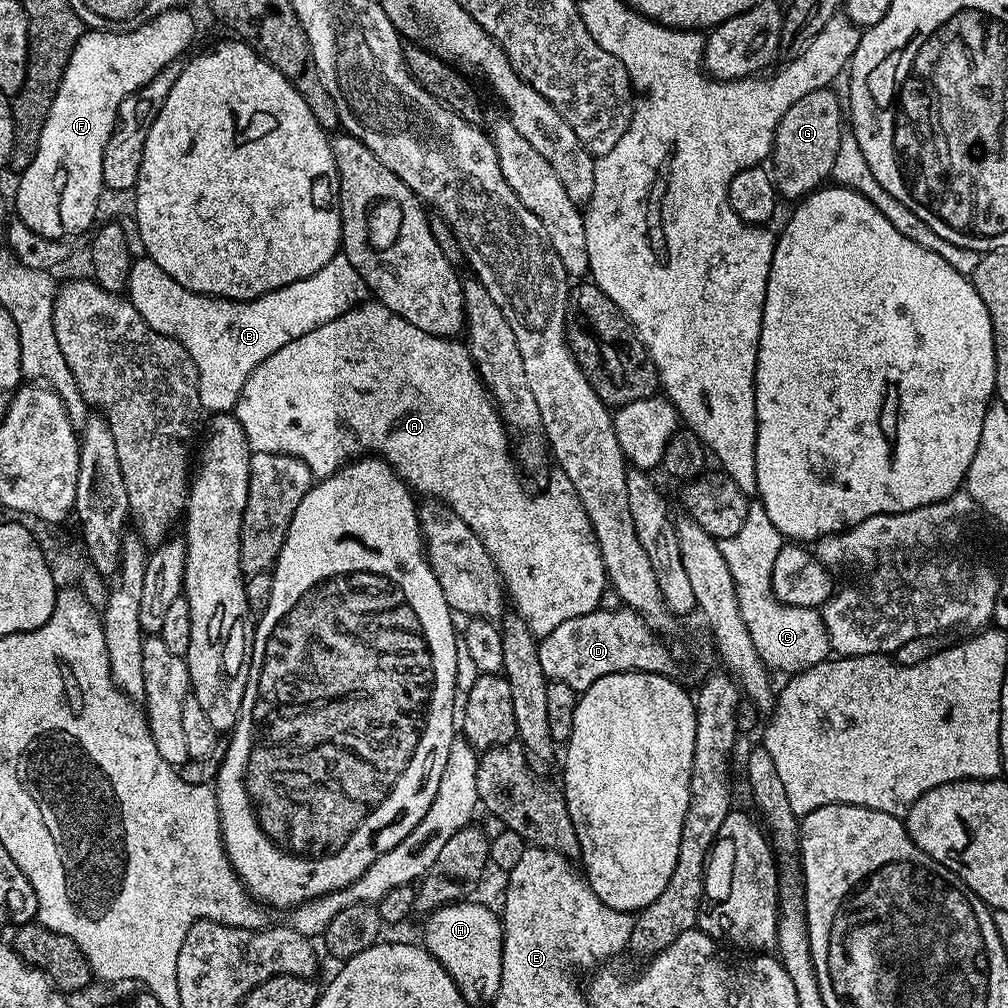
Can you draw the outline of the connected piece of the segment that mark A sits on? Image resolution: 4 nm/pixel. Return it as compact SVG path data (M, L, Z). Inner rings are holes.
M382 303L357 304L346 314L318 326L318 330L310 330L310 334L302 334L302 338L294 338L294 342L286 342L282 350L274 350L274 354L270 354L270 358L266 358L266 362L258 365L250 374L250 378L246 378L246 386L242 386L242 394L238 394L234 415L238 418L246 442L253 452L277 452L298 458L306 462L316 480L333 476L345 464L371 454L391 464L409 488L417 493L425 492L423 494L425 497L439 498L450 510L454 510L454 514L462 518L462 522L466 522L466 526L474 530L474 534L486 546L490 558L500 571L500 578L504 581L511 601L513 598L516 602L515 611L524 619L526 626L530 626L533 634L537 638L542 638L550 634L550 630L562 626L562 622L570 622L570 618L582 618L582 614L590 614L601 607L600 599L604 596L604 588L606 592L606 577L604 563L600 557L600 547L596 545L596 538L592 534L592 523L589 522L586 510L578 498L578 490L574 490L574 482L570 482L570 478L566 478L564 472L553 471L554 474L549 478L544 492L538 493L537 496L531 496L524 489L524 484L520 481L522 472L514 459L508 430L477 373L476 365L472 363L467 347L458 341L459 339L447 336L426 334L426 330L410 326L406 318L394 314Z

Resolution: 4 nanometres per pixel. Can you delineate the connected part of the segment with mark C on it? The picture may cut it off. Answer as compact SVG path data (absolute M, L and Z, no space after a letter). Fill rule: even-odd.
M756 498L749 503L742 530L719 541L719 546L722 558L726 558L730 578L734 580L734 590L738 594L738 610L742 610L742 622L746 622L746 630L750 630L750 639L754 641L762 662L773 673L795 674L805 672L829 659L832 643L824 625L824 617L817 609L784 604L774 594L774 558L778 558L778 550L783 548L785 543L785 537L781 536L774 522L770 522L766 506Z

